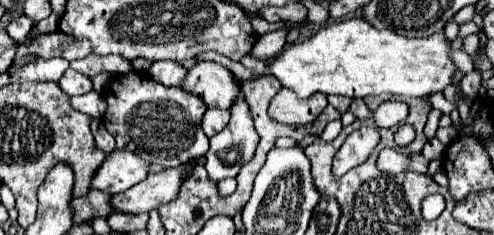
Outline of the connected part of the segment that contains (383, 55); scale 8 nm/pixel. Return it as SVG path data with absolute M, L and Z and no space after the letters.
M362 17L344 19L330 23L314 33L302 43L286 47L270 65L270 75L274 75L282 87L298 93L298 97L310 97L316 91L326 95L346 95L352 99L362 99L368 95L402 95L402 97L428 97L432 93L442 93L448 85L454 85L454 75L458 67L450 59L452 41L444 33L434 33L432 37L404 37L392 33L390 29L376 29Z

